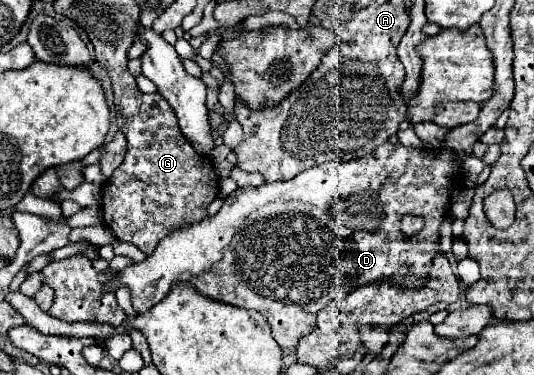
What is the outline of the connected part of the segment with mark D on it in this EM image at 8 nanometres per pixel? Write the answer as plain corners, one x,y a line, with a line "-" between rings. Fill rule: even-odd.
383,143
379,145
379,149
375,149
375,153
369,153
361,159
353,159
353,161
329,161
317,167
311,167
303,173
299,173
297,177
293,177
291,181
279,181
279,183
263,183
259,187
243,187
237,189
231,195
231,203
229,199
223,203
223,207
219,209
217,215
205,217
203,221
189,225
187,229
179,229
179,233
171,233
167,235
163,241
159,241
159,245
155,247
155,251
145,257
141,263
131,263
129,267
125,267
121,273
115,273
113,279
109,283
105,283
105,291
115,293
119,287
127,287
131,291
131,301
137,313
147,313
151,307
155,307
169,291
175,283
191,283
201,295
213,299
213,301
221,301
227,305
235,305
235,307
243,307
243,309
255,309
259,311
267,323
271,325
271,335
273,339
279,343
281,349
293,349
297,347
299,339
305,337
307,333
311,333
315,329
315,317
317,313
335,299
343,299
343,295
349,295
351,291
355,291
361,285
367,283
401,283
403,287
407,285
409,289
419,289
425,283
425,275
431,267
431,261
437,253
439,247
439,225
443,221
443,217
449,211
449,199
453,189
457,187
457,183
461,183
461,175
451,167
453,155
449,151
421,151
421,149
413,149
413,147
405,147
405,145
391,145
391,143
-
403,215
421,215
425,219
425,229
415,235
415,237
405,237
399,231
399,221
-
323,227
331,229
333,235
323,235

